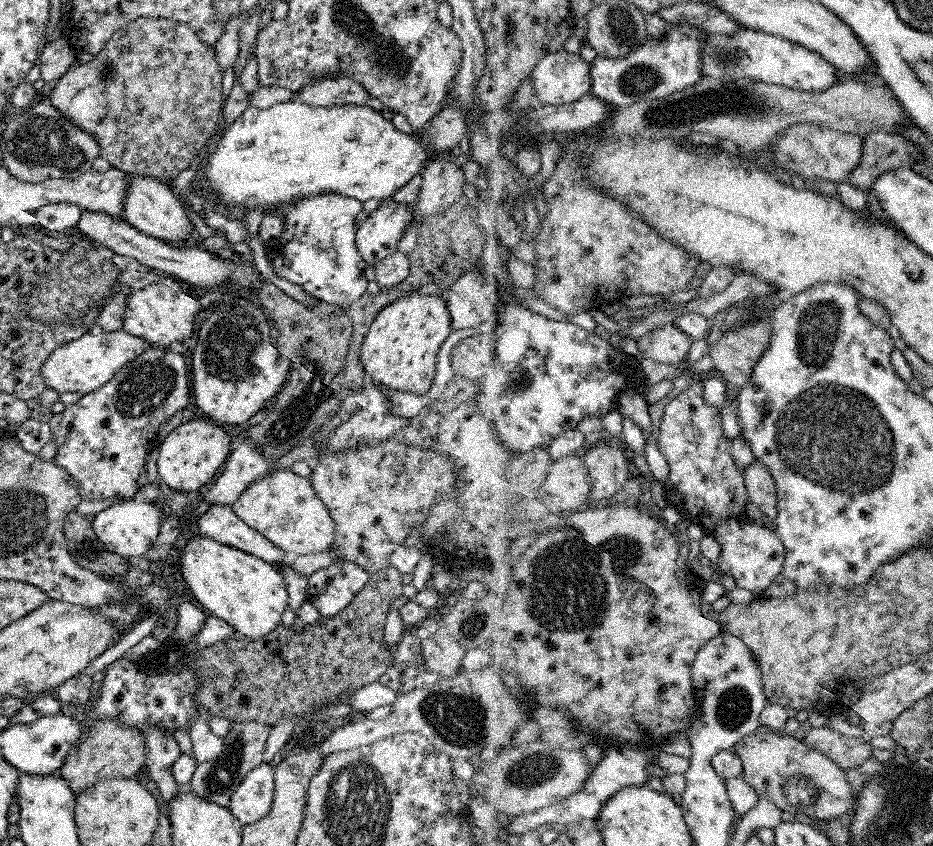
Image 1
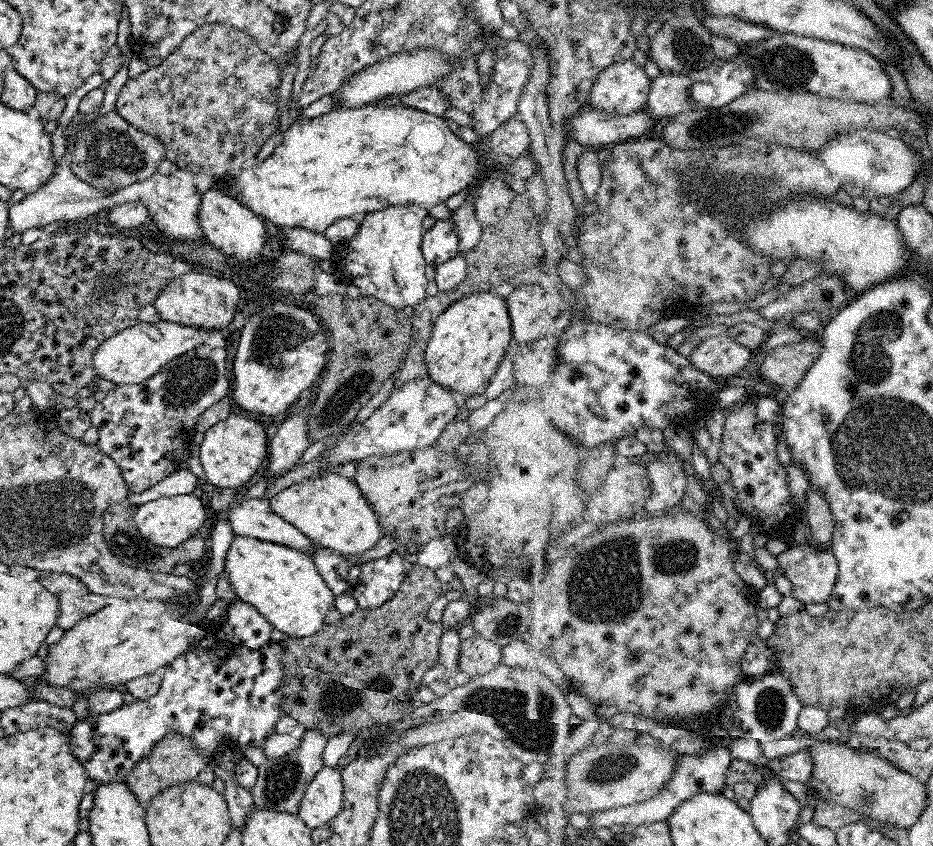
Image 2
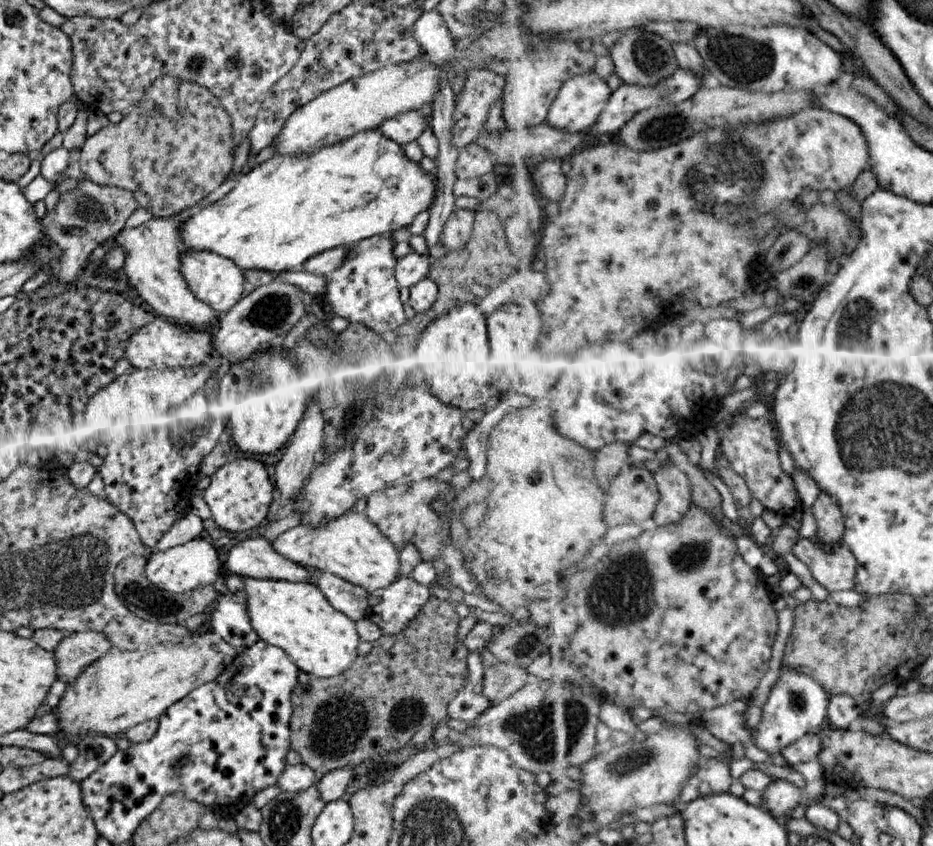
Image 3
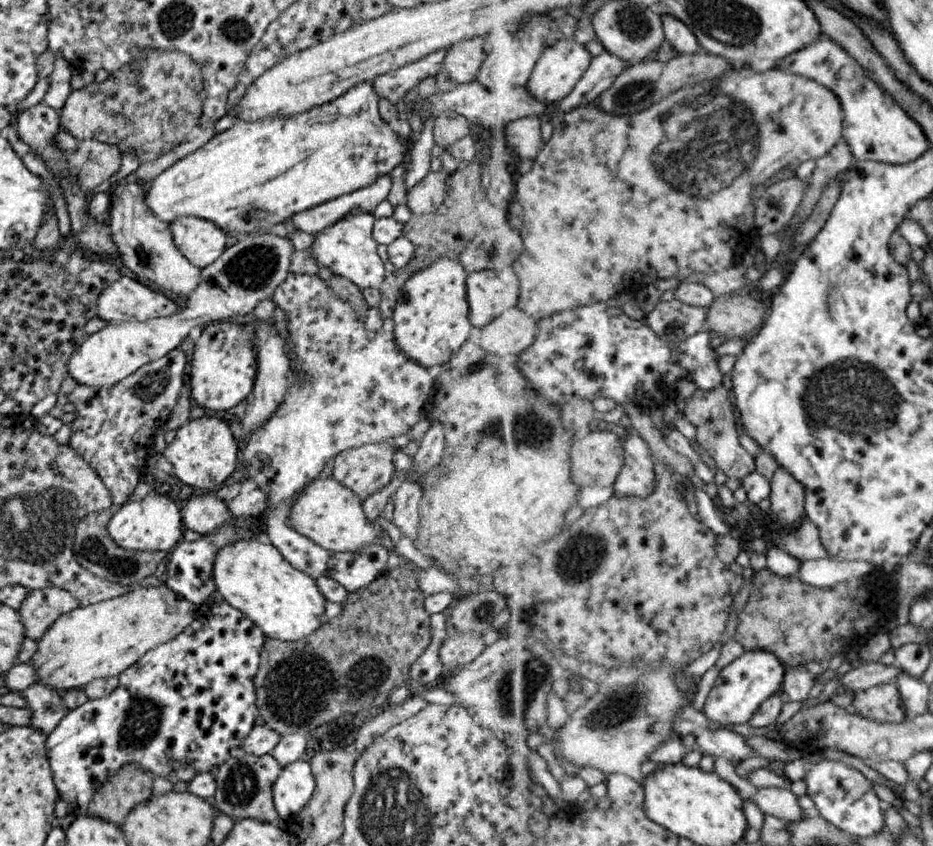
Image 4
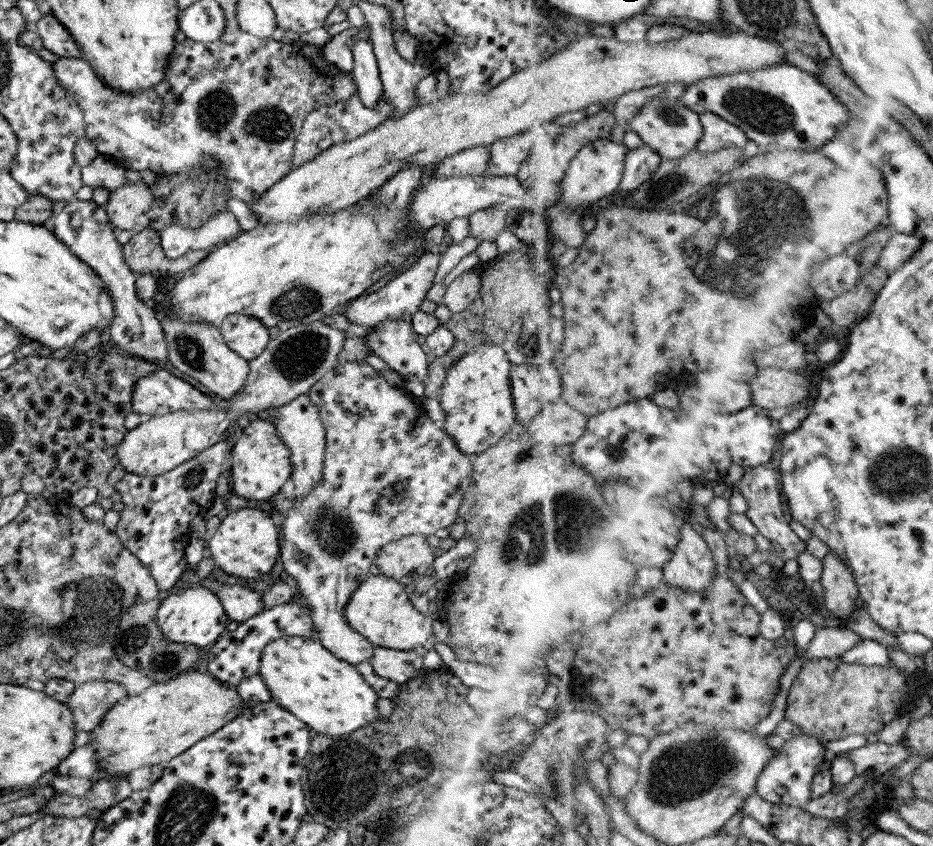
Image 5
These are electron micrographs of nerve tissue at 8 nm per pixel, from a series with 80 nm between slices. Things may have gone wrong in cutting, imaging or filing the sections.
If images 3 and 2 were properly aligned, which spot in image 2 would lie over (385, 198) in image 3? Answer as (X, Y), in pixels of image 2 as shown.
(420, 170)

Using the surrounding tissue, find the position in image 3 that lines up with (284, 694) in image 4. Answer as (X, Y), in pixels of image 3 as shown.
(326, 735)

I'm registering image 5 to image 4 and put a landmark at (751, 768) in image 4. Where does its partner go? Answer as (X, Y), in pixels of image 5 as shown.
(800, 845)

